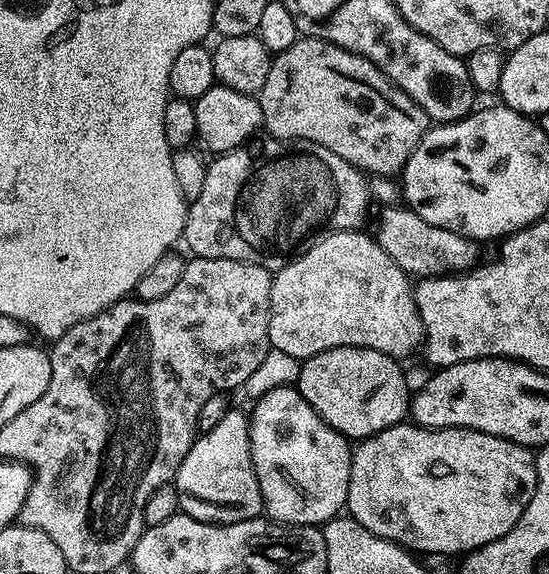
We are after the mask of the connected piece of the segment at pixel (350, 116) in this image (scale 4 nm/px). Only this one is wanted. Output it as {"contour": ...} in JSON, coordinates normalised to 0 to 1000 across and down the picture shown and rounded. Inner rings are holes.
{"contour":[[[541,64],[528,84],[501,96],[470,169],[481,204],[479,225],[494,239],[514,247],[570,247],[601,258],[608,272],[623,272],[623,279],[670,307],[727,305],[783,223],[778,195],[709,143],[672,101],[577,66]]]}

